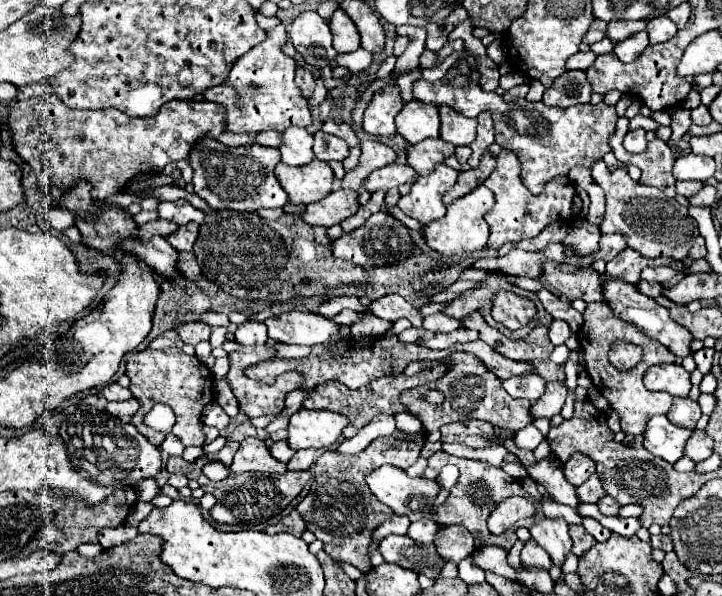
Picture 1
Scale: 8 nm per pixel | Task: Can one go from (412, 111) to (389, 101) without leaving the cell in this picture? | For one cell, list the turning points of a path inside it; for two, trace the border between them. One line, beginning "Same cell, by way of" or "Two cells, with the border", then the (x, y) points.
Two cells, with the border (398, 133), (395, 124), (395, 116), (401, 111), (401, 108), (403, 108), (404, 103)

